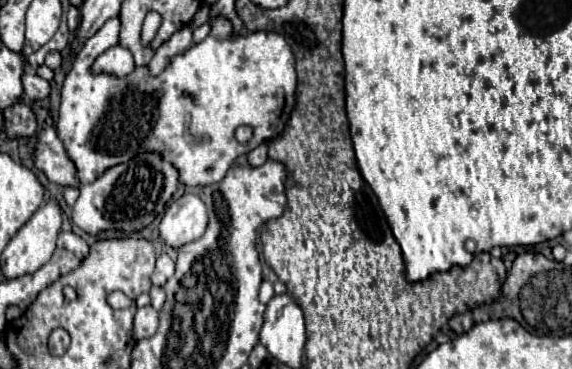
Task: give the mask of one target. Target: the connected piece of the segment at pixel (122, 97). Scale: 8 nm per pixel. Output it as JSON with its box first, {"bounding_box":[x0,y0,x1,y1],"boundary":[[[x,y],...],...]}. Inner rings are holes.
{"bounding_box":[55,18,297,186],"boundary":[[[112,18],[111,34],[93,34],[91,40],[83,44],[61,88],[61,108],[55,128],[67,150],[67,156],[77,168],[77,178],[81,184],[93,182],[107,168],[131,160],[137,152],[161,152],[171,164],[177,166],[179,182],[187,186],[215,184],[227,174],[237,156],[251,152],[261,142],[283,132],[295,106],[297,74],[295,58],[281,34],[251,32],[247,36],[231,38],[231,24],[225,18],[217,18],[213,20],[213,34],[175,56],[165,72],[157,78],[149,76],[147,68],[135,68],[135,72],[127,78],[93,74],[89,66],[101,52],[119,42],[119,28],[119,18]],[[183,92],[189,92],[191,96],[187,98]],[[239,126],[253,128],[253,138],[247,144],[239,144],[235,140],[235,130]]]}

